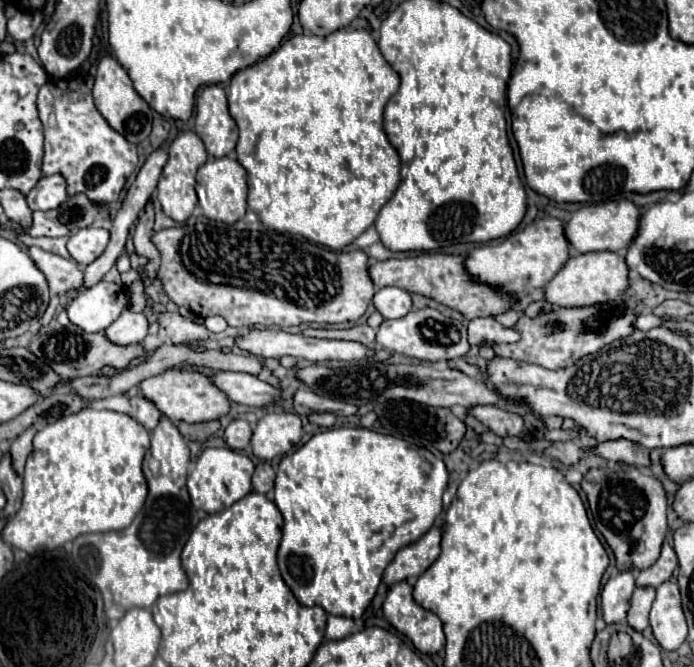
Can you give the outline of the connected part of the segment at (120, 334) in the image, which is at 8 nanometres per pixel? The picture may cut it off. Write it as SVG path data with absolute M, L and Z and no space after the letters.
M129 308L105 330L105 336L113 344L139 344L147 336L149 324L143 314L131 312Z

